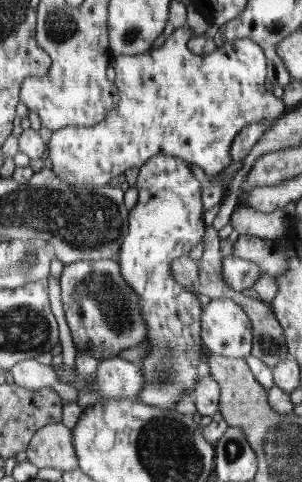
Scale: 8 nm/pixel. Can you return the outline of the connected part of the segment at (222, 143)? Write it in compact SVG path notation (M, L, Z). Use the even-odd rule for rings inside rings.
M184 23L182 27L177 28L174 32L166 38L164 44L159 48L151 48L142 54L137 54L134 56L118 56L113 57L115 68L115 85L119 92L119 102L116 104L104 119L97 124L90 127L78 127L78 126L66 126L61 130L58 130L52 134L49 143L49 156L50 162L52 162L53 172L57 175L57 178L64 183L72 187L77 188L89 188L89 187L100 187L109 184L114 178L119 178L125 171L132 167L142 167L145 162L157 155L169 155L172 157L177 157L185 160L188 163L192 163L200 167L206 177L216 178L232 163L232 158L230 155L230 150L232 147L232 142L234 138L243 130L244 127L249 126L252 122L267 122L267 128L275 122L282 114L286 112L283 100L272 94L265 88L266 81L266 55L262 52L262 47L257 45L252 39L236 39L234 44L226 43L221 47L217 47L216 50L210 55L197 55L192 54L190 49L187 47L187 42L192 38L194 30Z

